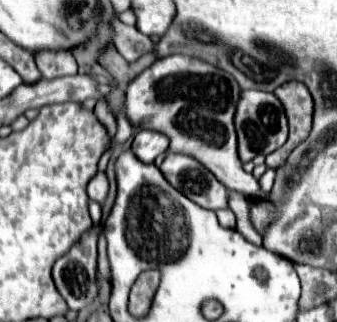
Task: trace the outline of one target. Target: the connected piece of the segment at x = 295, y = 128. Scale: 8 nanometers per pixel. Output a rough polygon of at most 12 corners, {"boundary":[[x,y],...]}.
{"boundary":[[291,80],[275,90],[287,120],[287,142],[267,156],[277,168],[309,136],[313,98],[305,84]]}

